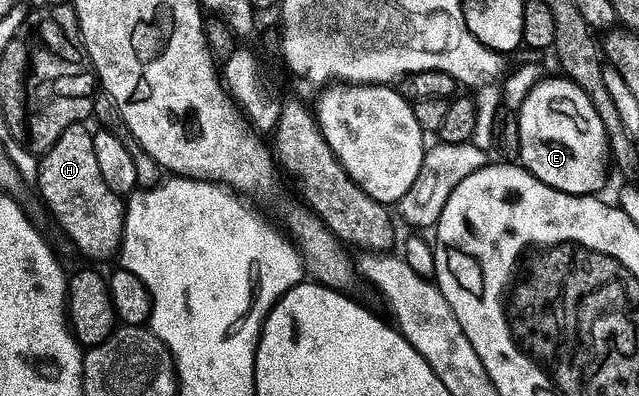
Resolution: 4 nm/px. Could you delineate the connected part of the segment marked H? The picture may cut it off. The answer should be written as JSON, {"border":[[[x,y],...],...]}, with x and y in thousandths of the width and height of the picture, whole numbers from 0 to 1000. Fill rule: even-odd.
{"border":[[[121,313],[78,384],[69,386],[61,404],[61,432],[55,457],[56,472],[64,472],[64,495],[77,523],[85,551],[95,563],[95,576],[114,604],[114,616],[139,657],[171,657],[185,644],[189,631],[189,606],[196,596],[196,528],[197,508],[178,487],[167,460],[161,455],[160,432],[155,429],[153,402],[149,394],[147,336],[136,328],[133,313]]]}

